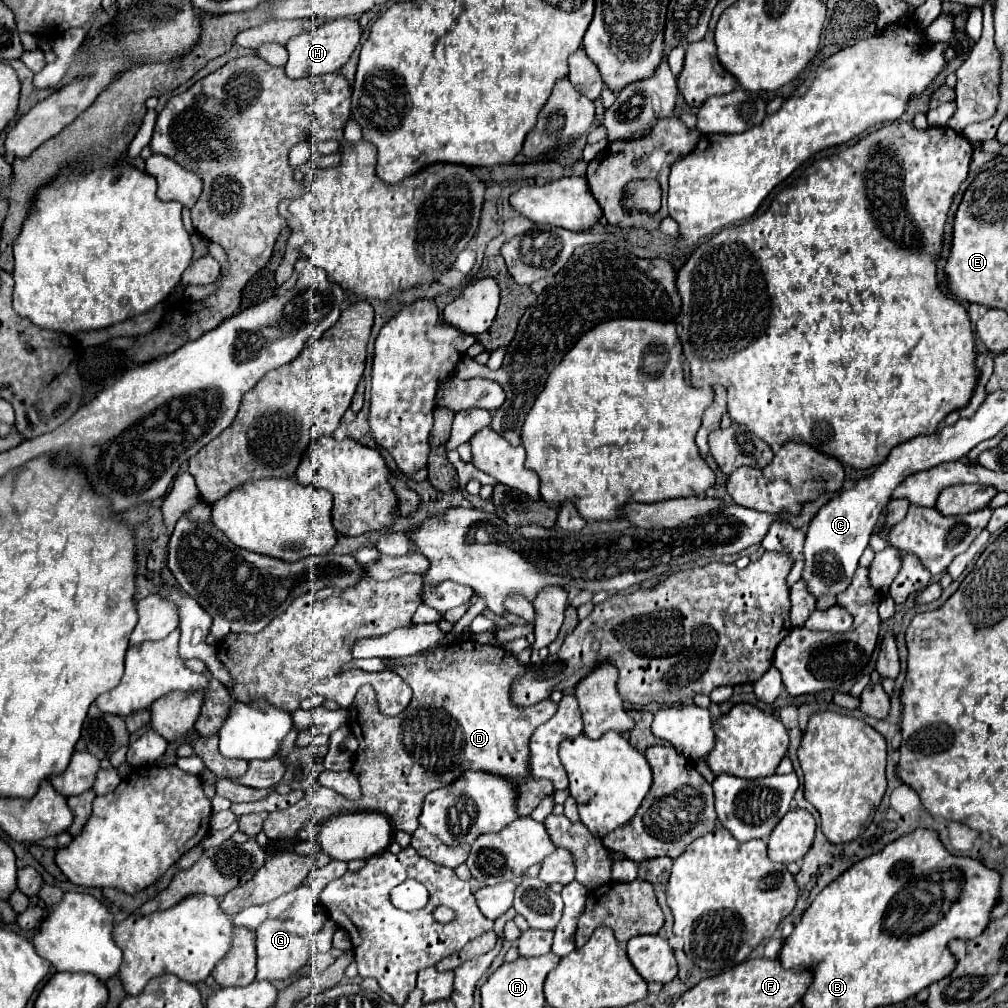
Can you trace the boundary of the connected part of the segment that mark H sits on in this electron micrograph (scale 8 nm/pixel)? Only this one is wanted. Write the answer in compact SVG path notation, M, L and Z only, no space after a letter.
M337 18L333 22L327 22L325 26L319 26L315 30L309 30L305 34L299 34L287 42L289 62L285 66L289 78L305 78L313 74L329 74L343 68L343 64L349 60L353 50L357 48L361 38L359 22L353 18Z

